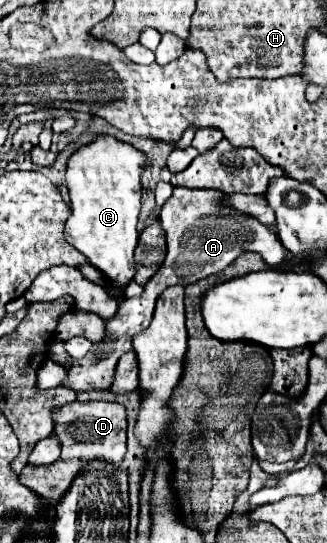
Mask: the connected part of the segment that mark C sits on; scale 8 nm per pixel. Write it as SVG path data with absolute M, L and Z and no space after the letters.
M99 135L91 145L79 147L67 167L67 187L69 187L69 197L71 197L71 217L65 223L65 239L81 251L87 261L103 273L105 283L109 285L107 293L113 299L121 299L125 293L125 287L129 281L135 277L135 261L133 261L133 251L137 247L137 217L141 209L141 173L145 169L145 155L137 151L133 145L117 141L115 137L109 135Z

